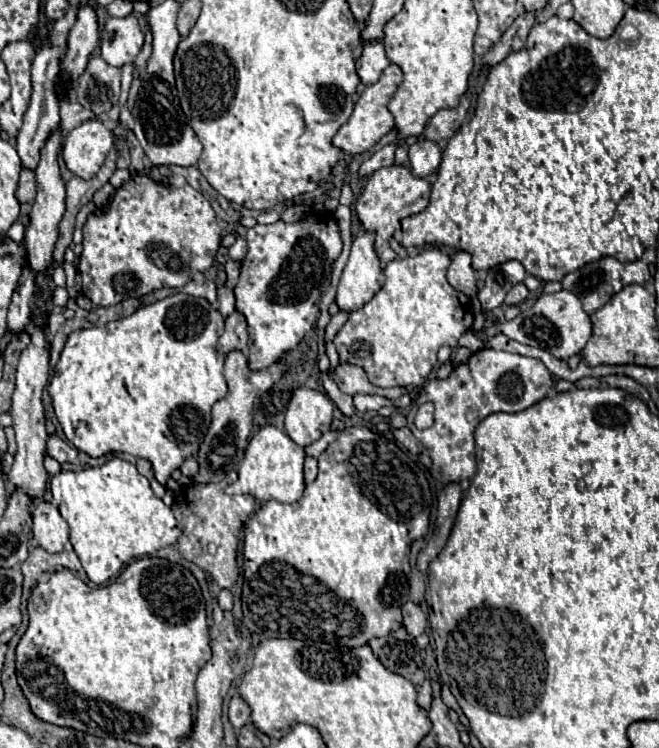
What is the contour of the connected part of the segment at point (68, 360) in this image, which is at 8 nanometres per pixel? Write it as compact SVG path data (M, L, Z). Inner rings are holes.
M175 293L157 303L139 307L133 315L119 321L71 333L49 383L49 395L65 437L91 457L121 451L149 459L155 479L165 485L187 457L197 455L211 425L211 407L227 393L223 355L217 345L223 325L223 315L213 309L207 299Z

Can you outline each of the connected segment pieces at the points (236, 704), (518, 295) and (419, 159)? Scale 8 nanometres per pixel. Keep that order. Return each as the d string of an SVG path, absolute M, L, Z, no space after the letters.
M233 695L231 701L229 701L229 721L233 725L235 731L239 731L247 721L249 721L249 715L251 715L251 709L249 705L241 699L241 695Z
M523 283L513 285L513 287L509 289L507 297L505 297L505 305L521 305L521 303L527 299L527 295L529 295L529 291L527 291L527 287L525 287Z
M419 139L409 147L409 169L415 177L427 177L435 173L441 163L441 149L437 143Z

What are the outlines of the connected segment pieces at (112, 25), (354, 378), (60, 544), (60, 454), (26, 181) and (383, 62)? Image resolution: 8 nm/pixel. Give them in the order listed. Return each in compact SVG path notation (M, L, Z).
M129 15L129 17L123 17L123 19L107 19L103 31L101 31L101 57L113 65L113 67L123 67L125 63L133 63L137 53L141 51L143 47L143 33L141 33L141 27L139 27L139 21L135 15Z
M339 365L335 373L329 373L333 377L333 381L337 383L337 387L347 393L347 395L383 395L383 397L389 397L389 399L397 399L401 397L405 391L405 387L389 387L389 389L383 389L383 387L377 387L373 383L369 383L365 371L361 371L361 367L345 367L345 365Z
M39 501L33 507L33 535L49 553L61 553L69 541L67 521L49 501Z
M49 435L49 441L47 441L47 453L57 459L59 463L73 463L73 465L81 465L81 453L73 447L69 447L63 439L55 437L55 435Z
M21 171L21 177L19 177L19 185L17 185L17 201L19 203L33 203L35 199L35 175L33 171Z
M369 41L363 43L363 55L357 61L357 75L363 85L373 85L381 77L383 69L389 65L389 59L385 57L385 49L381 41Z

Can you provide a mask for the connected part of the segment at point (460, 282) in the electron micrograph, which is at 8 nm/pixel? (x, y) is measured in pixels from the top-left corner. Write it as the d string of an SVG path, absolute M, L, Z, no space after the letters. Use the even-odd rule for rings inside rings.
M457 251L457 255L451 259L447 279L457 291L475 297L477 287L475 287L475 271L471 267L471 255L467 251Z

